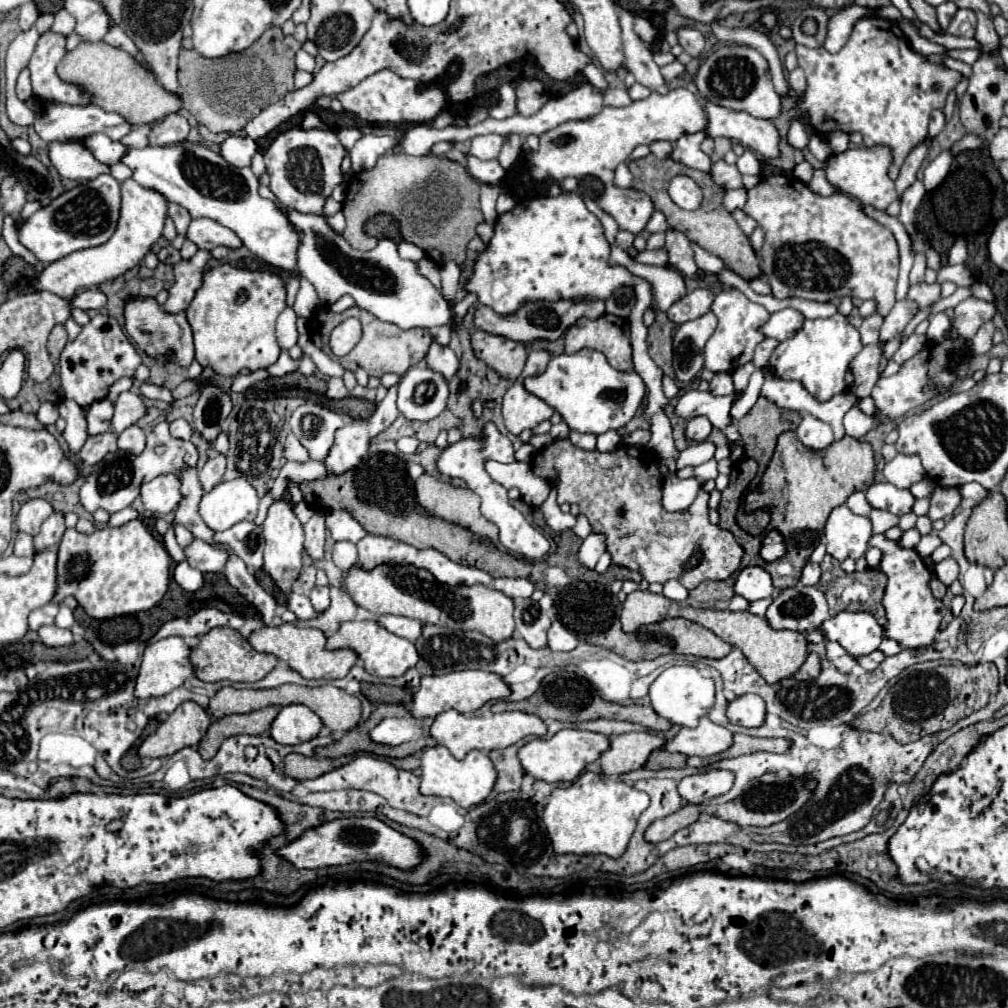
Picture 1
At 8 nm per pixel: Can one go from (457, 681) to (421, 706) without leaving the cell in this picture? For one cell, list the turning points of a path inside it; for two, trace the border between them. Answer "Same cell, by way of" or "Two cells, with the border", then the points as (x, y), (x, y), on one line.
Same cell, by way of (439, 700)

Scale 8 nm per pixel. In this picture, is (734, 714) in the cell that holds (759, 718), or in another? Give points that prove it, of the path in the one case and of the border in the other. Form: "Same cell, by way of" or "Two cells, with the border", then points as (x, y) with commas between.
Same cell, by way of (747, 717)

